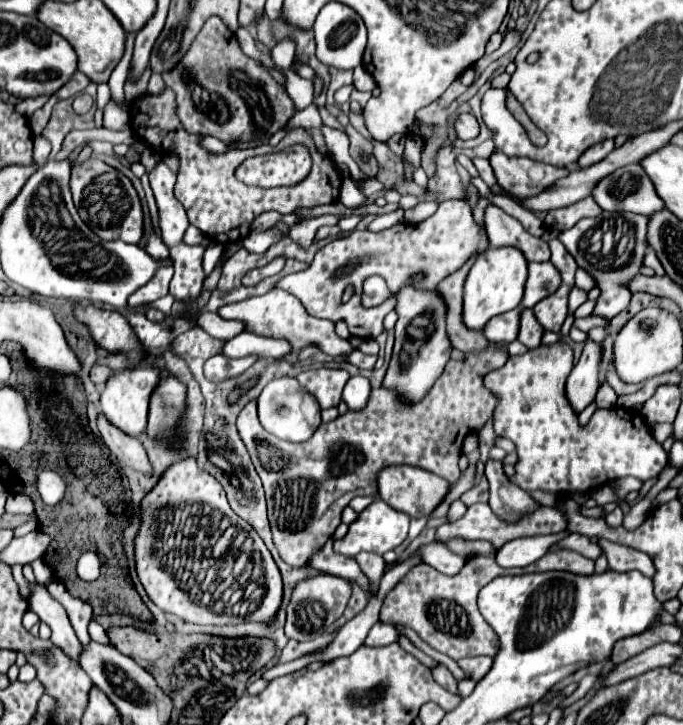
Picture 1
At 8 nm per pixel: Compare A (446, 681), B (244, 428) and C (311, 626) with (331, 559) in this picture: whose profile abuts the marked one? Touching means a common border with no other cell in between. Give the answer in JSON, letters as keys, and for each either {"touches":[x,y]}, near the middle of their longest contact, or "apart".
{"A":"apart","B":{"touches":[318,549]},"C":{"touches":[339,576]}}

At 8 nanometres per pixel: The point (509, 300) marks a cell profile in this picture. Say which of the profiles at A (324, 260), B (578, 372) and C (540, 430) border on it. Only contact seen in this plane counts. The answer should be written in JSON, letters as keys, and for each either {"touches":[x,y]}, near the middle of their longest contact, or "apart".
{"A":{"touches":[482,253]},"B":"apart","C":"apart"}

